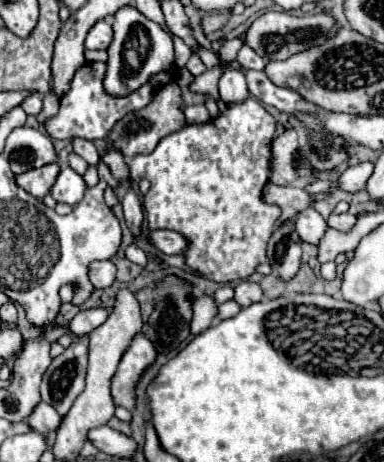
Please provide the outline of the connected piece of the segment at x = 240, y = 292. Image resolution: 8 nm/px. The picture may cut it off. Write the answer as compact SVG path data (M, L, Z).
M243 280L235 286L235 302L241 306L241 308L247 308L255 302L259 302L263 298L261 294L261 288L257 282L251 282L251 280Z

